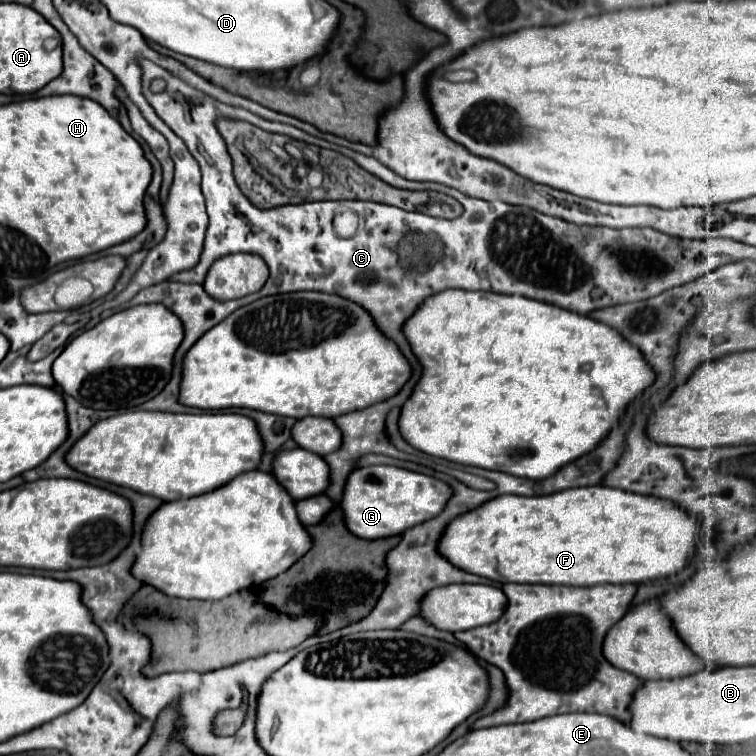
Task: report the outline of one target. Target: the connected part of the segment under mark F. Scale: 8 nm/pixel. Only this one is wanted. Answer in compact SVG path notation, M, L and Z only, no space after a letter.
M605 485L565 489L541 497L503 495L487 501L471 513L461 513L447 533L439 537L439 553L459 569L499 583L545 583L545 585L599 585L599 583L641 583L681 571L687 565L693 545L699 543L699 521L677 505L659 497L619 491Z

